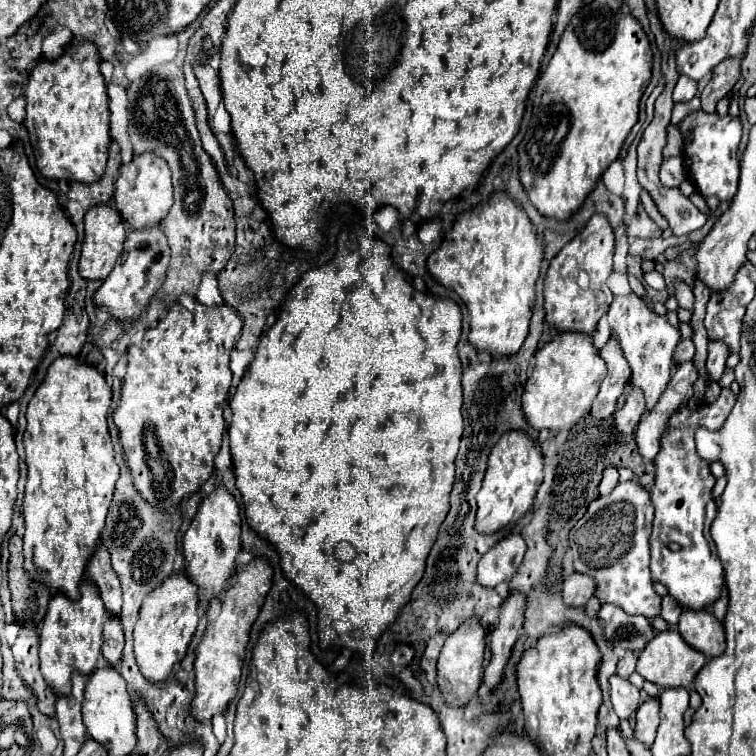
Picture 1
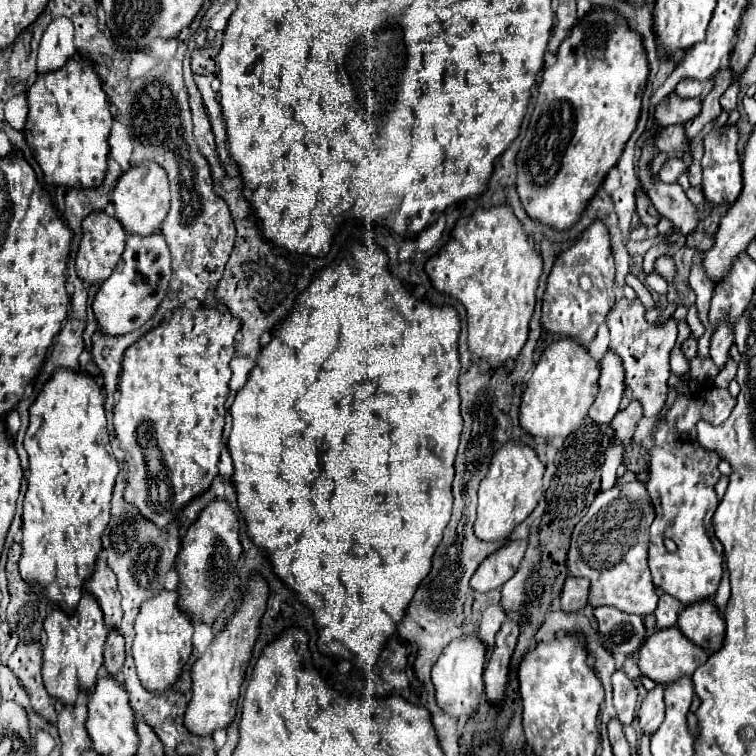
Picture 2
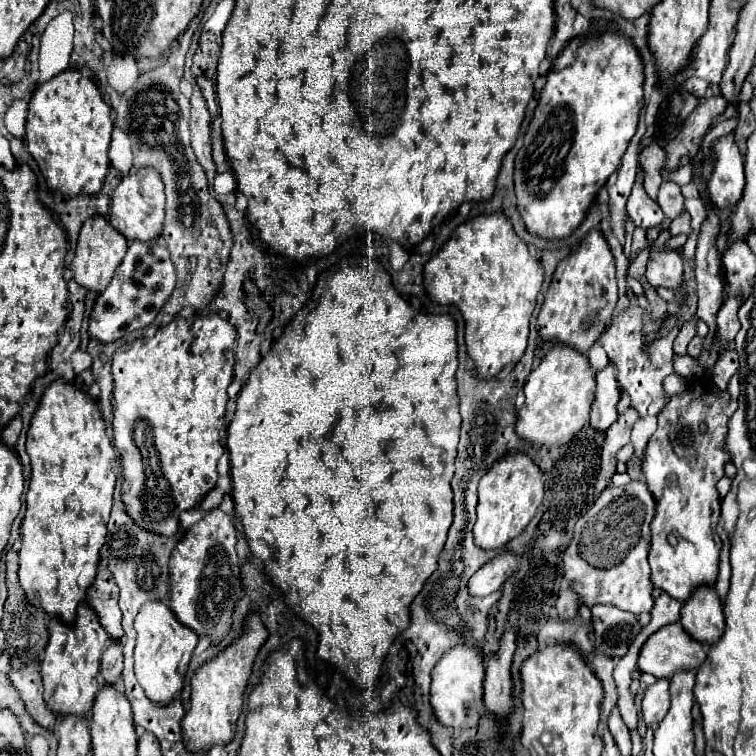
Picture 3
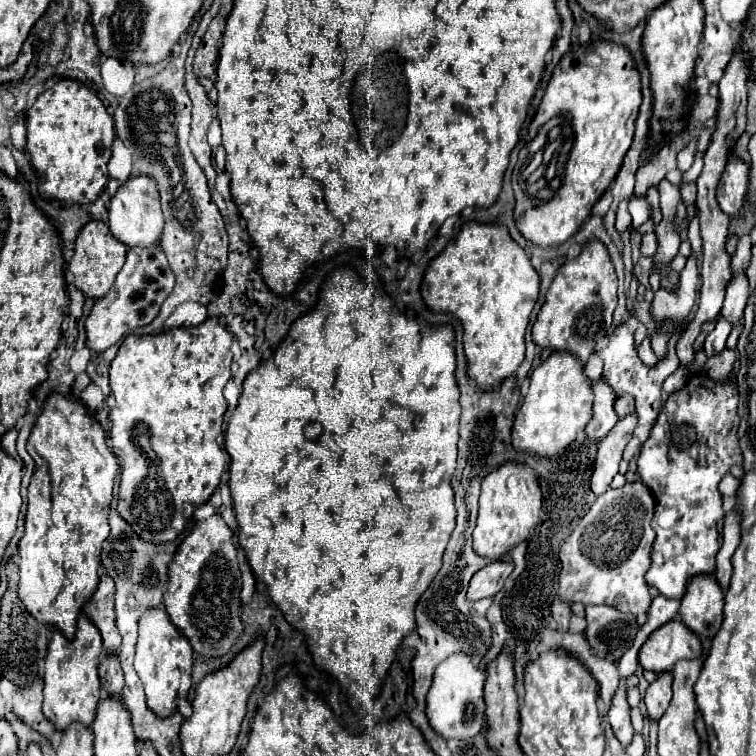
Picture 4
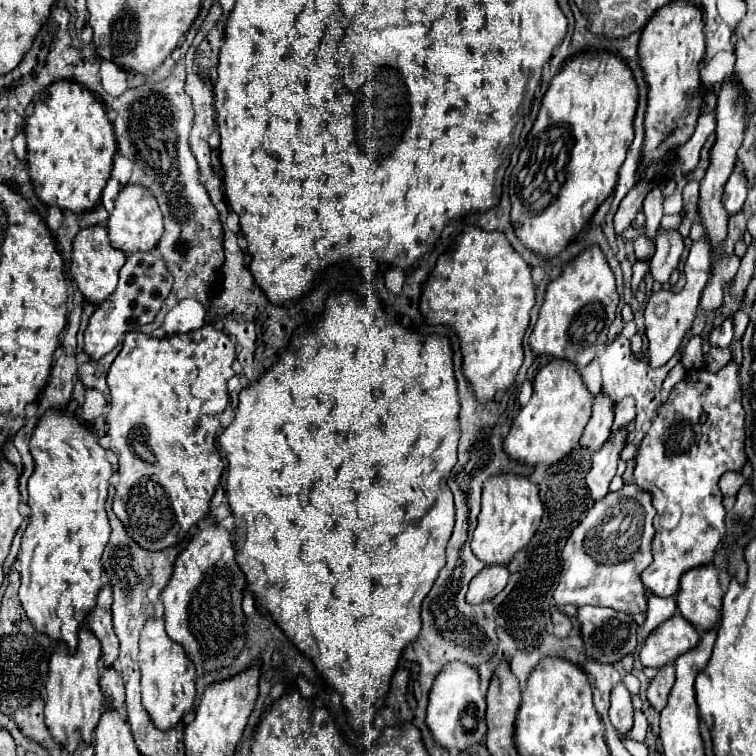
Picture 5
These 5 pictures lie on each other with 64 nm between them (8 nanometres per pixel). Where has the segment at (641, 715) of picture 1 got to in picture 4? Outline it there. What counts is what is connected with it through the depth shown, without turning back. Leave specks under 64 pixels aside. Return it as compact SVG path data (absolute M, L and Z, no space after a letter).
M672 674L658 676L658 680L648 686L644 704L646 704L646 712L648 712L650 720L658 720L670 706L670 700L672 700L670 686L672 686Z

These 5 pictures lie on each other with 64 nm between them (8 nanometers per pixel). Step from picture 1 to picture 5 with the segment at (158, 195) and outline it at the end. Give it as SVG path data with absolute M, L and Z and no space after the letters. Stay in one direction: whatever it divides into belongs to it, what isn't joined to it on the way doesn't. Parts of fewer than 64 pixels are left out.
M126 184L114 200L114 210L108 218L106 230L108 230L110 242L114 242L114 246L126 254L130 254L134 250L146 252L146 250L156 248L156 244L164 232L164 220L162 220L158 202L154 198L154 192L140 184Z

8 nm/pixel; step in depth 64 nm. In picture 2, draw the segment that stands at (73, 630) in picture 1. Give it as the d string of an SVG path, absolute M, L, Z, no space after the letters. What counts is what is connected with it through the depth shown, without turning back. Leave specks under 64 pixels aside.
M84 592L78 608L72 614L66 614L62 608L54 608L50 616L44 620L46 642L42 648L42 676L44 686L60 704L74 704L78 686L86 692L96 684L98 668L102 664L102 646L108 636L108 626L104 624L102 608L98 608L98 600Z

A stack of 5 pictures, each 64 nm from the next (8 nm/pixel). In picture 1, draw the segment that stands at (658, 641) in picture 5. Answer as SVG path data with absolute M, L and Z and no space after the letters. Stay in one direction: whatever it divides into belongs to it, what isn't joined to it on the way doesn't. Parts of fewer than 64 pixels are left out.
M666 630L660 632L658 636L654 636L654 640L650 640L650 644L646 644L646 648L640 652L638 656L638 664L636 664L636 672L656 684L658 688L690 688L696 674L700 672L700 668L706 664L706 656L698 654L698 650L690 648L678 630Z

